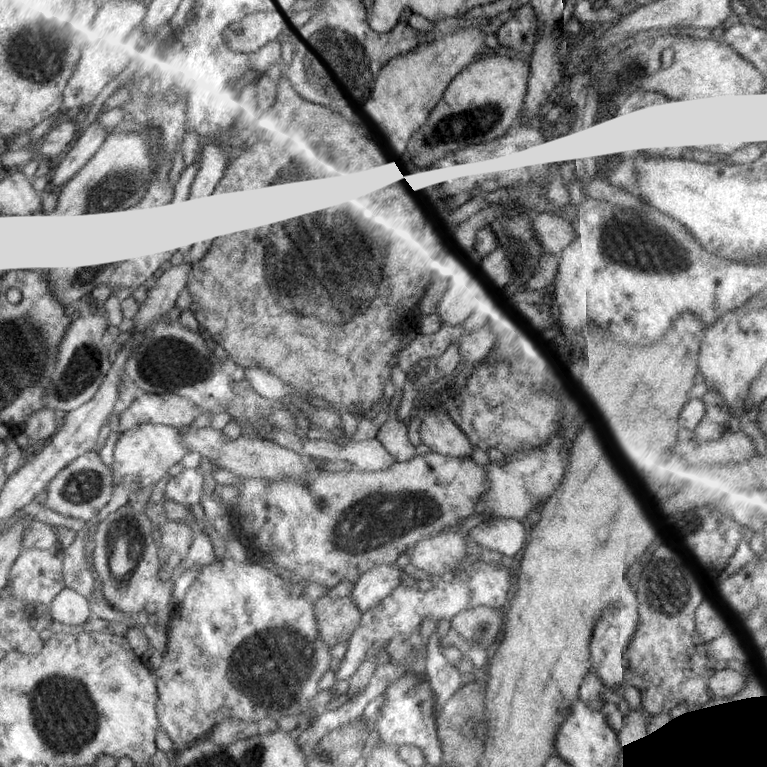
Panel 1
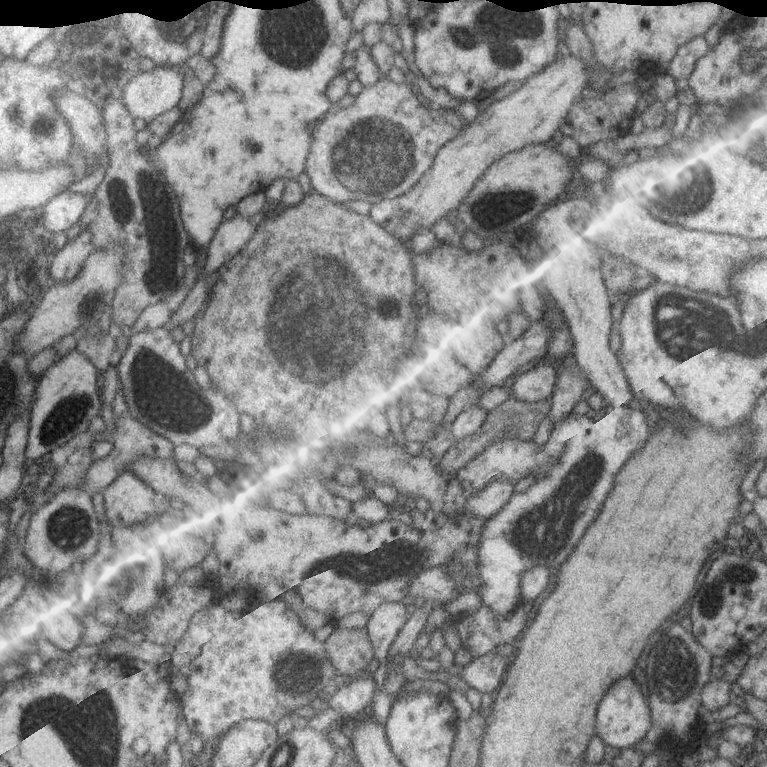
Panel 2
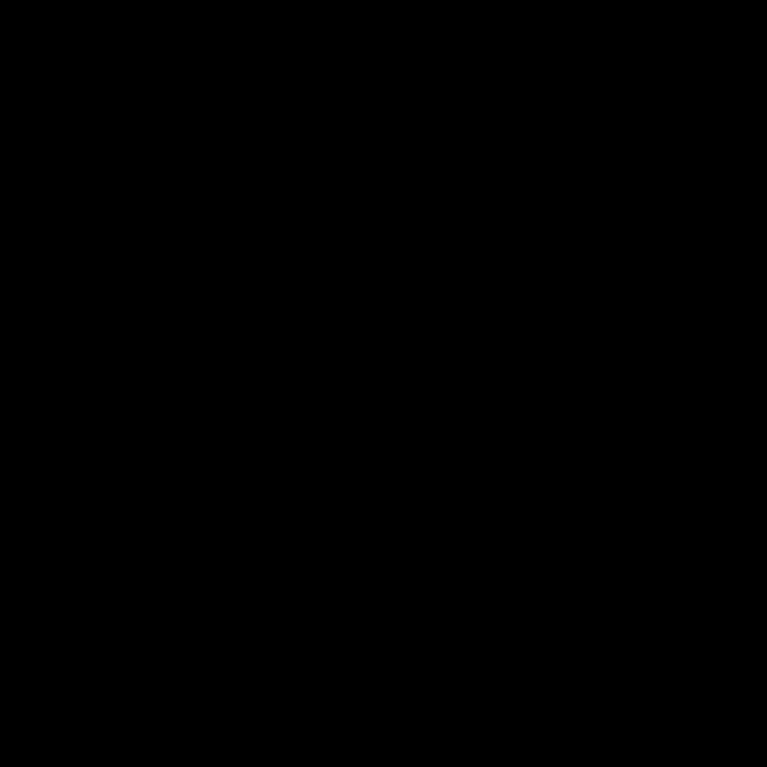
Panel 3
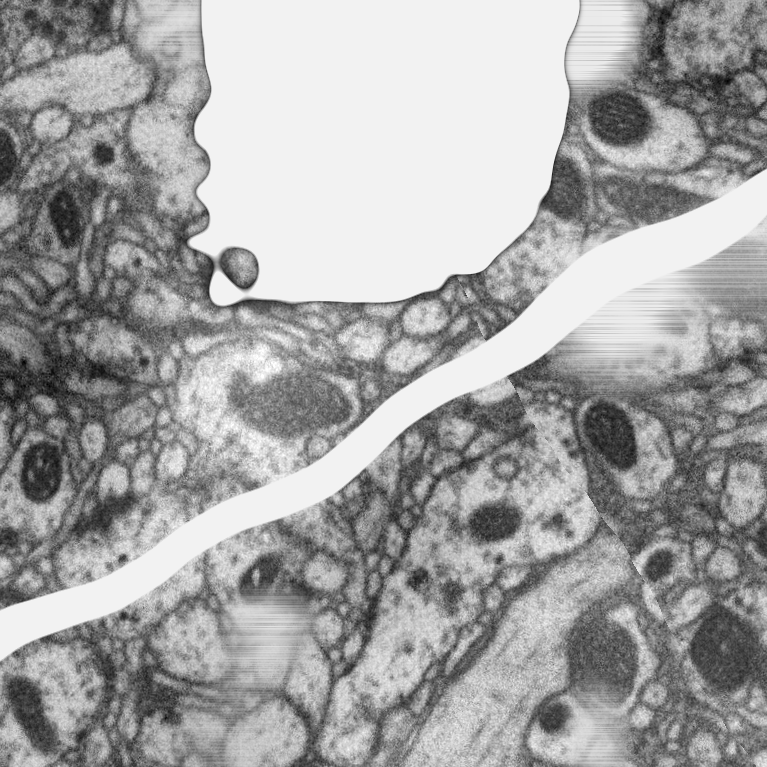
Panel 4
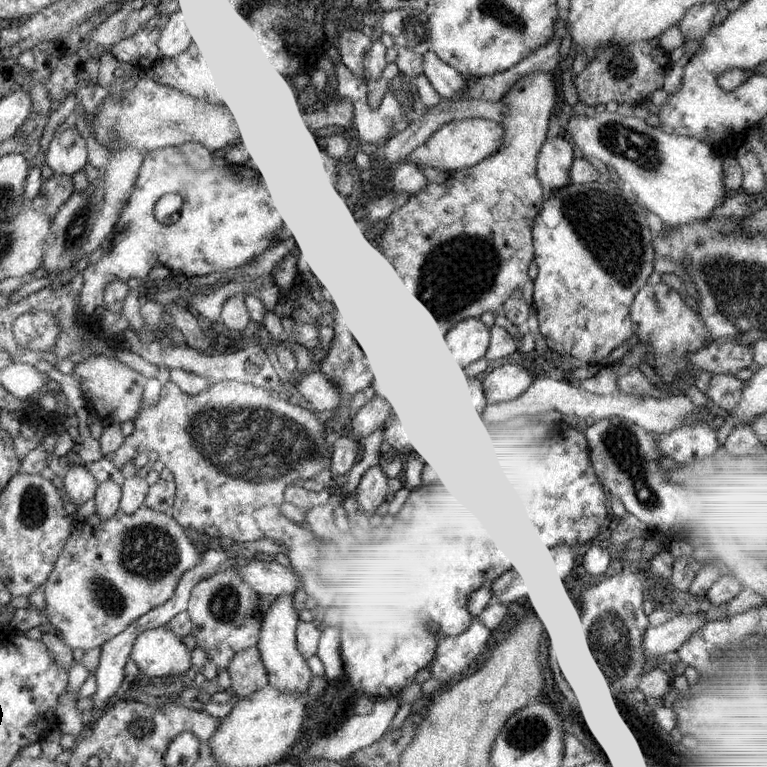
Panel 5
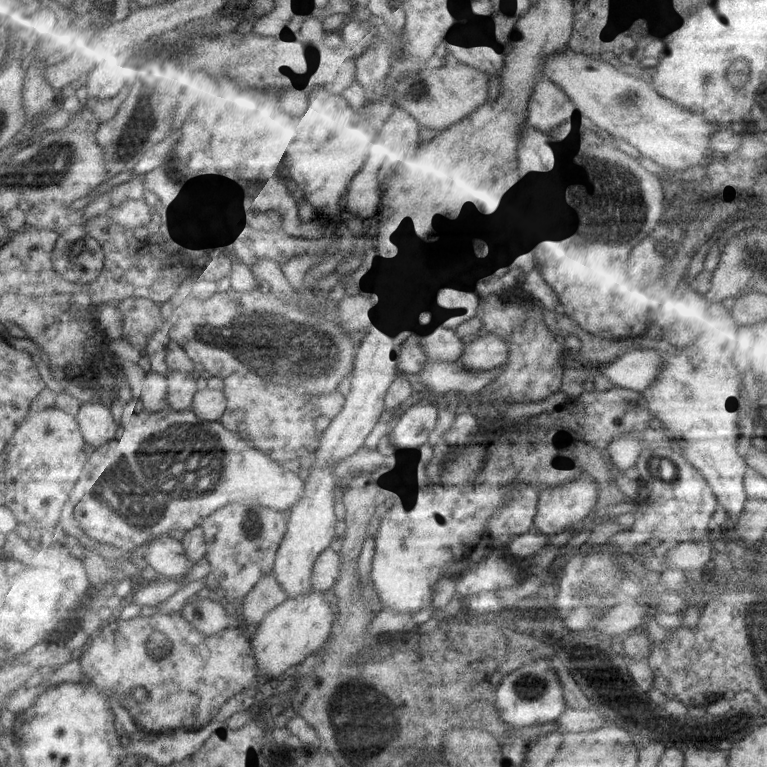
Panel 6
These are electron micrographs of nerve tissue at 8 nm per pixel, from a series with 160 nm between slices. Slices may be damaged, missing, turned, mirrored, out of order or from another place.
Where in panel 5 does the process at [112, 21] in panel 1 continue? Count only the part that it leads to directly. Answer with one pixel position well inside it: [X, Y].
[181, 30]

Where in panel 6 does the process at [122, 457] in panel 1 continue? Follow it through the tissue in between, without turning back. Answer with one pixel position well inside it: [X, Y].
[98, 426]

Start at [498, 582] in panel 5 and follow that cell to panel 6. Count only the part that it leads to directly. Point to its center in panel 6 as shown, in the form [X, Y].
[562, 509]

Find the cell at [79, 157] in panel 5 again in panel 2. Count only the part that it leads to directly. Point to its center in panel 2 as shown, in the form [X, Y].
[63, 212]

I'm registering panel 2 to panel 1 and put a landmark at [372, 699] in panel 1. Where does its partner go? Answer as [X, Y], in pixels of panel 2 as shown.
[387, 721]

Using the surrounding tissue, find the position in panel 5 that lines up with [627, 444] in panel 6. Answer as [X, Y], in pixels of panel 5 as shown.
[620, 485]

